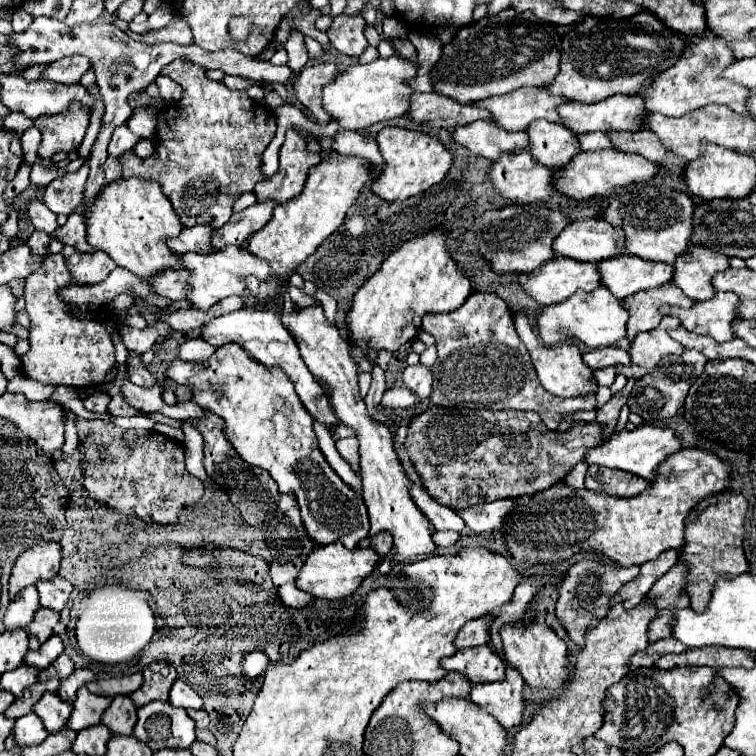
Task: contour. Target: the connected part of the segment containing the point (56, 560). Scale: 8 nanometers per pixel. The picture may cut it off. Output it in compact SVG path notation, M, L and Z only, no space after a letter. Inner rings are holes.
M48 541L48 543L38 543L20 553L12 567L10 575L10 599L18 595L20 589L26 585L36 585L36 581L48 581L58 575L60 569L60 559L62 559L62 547L58 541Z

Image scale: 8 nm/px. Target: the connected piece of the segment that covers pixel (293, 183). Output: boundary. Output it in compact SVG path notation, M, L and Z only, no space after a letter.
M296 129L286 131L286 141L280 149L280 169L254 187L258 201L272 199L278 205L300 195L308 179L308 171L318 165L322 157L318 153L306 151L306 141Z

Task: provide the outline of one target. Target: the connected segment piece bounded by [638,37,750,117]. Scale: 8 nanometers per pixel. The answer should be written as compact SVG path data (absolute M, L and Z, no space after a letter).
M704 37L696 43L690 43L688 49L684 49L680 59L670 69L652 77L650 85L640 91L638 97L644 99L644 107L650 113L662 113L668 117L682 117L684 113L700 109L710 103L728 105L730 109L736 109L736 113L746 113L746 99L750 91L734 81L720 77L720 73L734 61L732 51L720 39L714 39L712 47L714 47L712 51L704 49Z

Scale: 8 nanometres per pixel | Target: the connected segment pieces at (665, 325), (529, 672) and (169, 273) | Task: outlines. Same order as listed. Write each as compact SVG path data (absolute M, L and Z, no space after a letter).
M666 315L656 329L636 335L636 339L632 341L632 347L628 351L630 365L616 367L616 369L620 369L620 375L638 379L646 373L650 373L662 357L672 355L672 353L680 355L684 351L684 347L668 335L670 329L678 329L678 327L680 327L680 321L672 315Z
M508 623L500 627L504 657L508 663L524 677L530 689L538 691L558 691L568 675L568 649L566 643L544 623Z
M166 269L164 273L156 273L156 277L148 277L148 283L156 295L178 301L186 299L186 279L188 275L182 269Z

